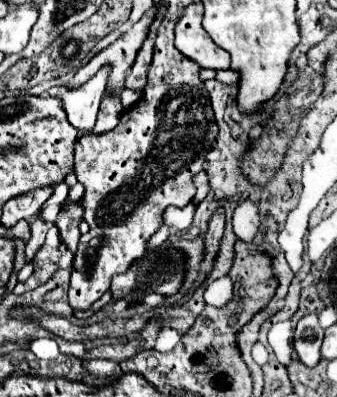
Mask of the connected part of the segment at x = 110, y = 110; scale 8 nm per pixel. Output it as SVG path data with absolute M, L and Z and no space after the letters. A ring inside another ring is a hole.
M108 93L104 95L104 101L100 105L100 113L98 113L98 119L96 119L96 125L92 129L92 135L100 135L104 131L110 131L118 125L118 119L120 119L120 113L122 113L122 101L120 101L120 95L118 93Z

